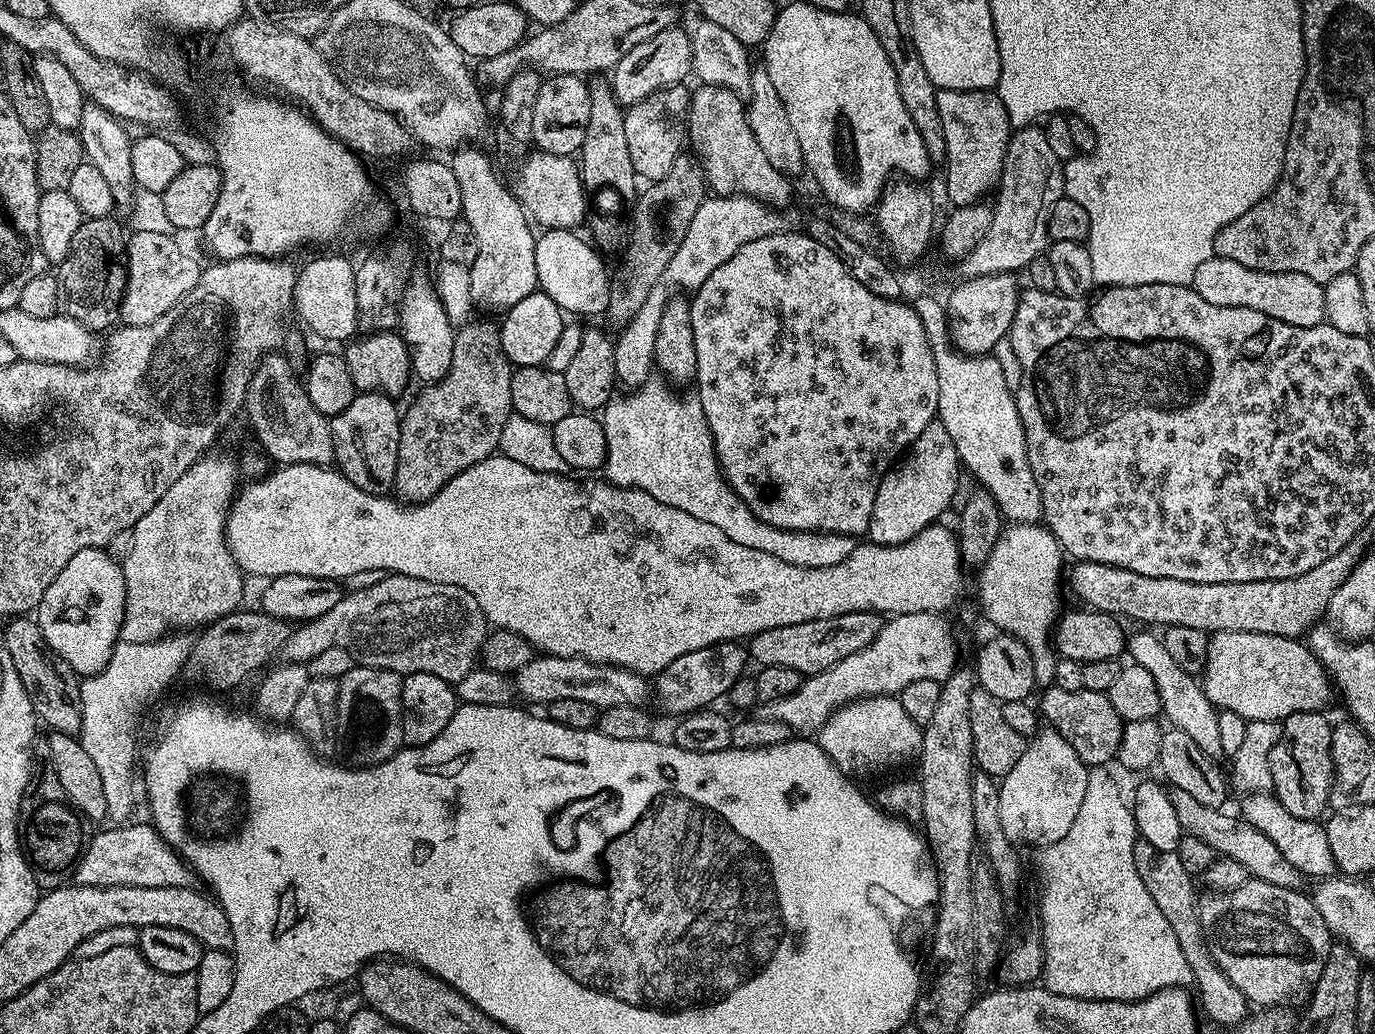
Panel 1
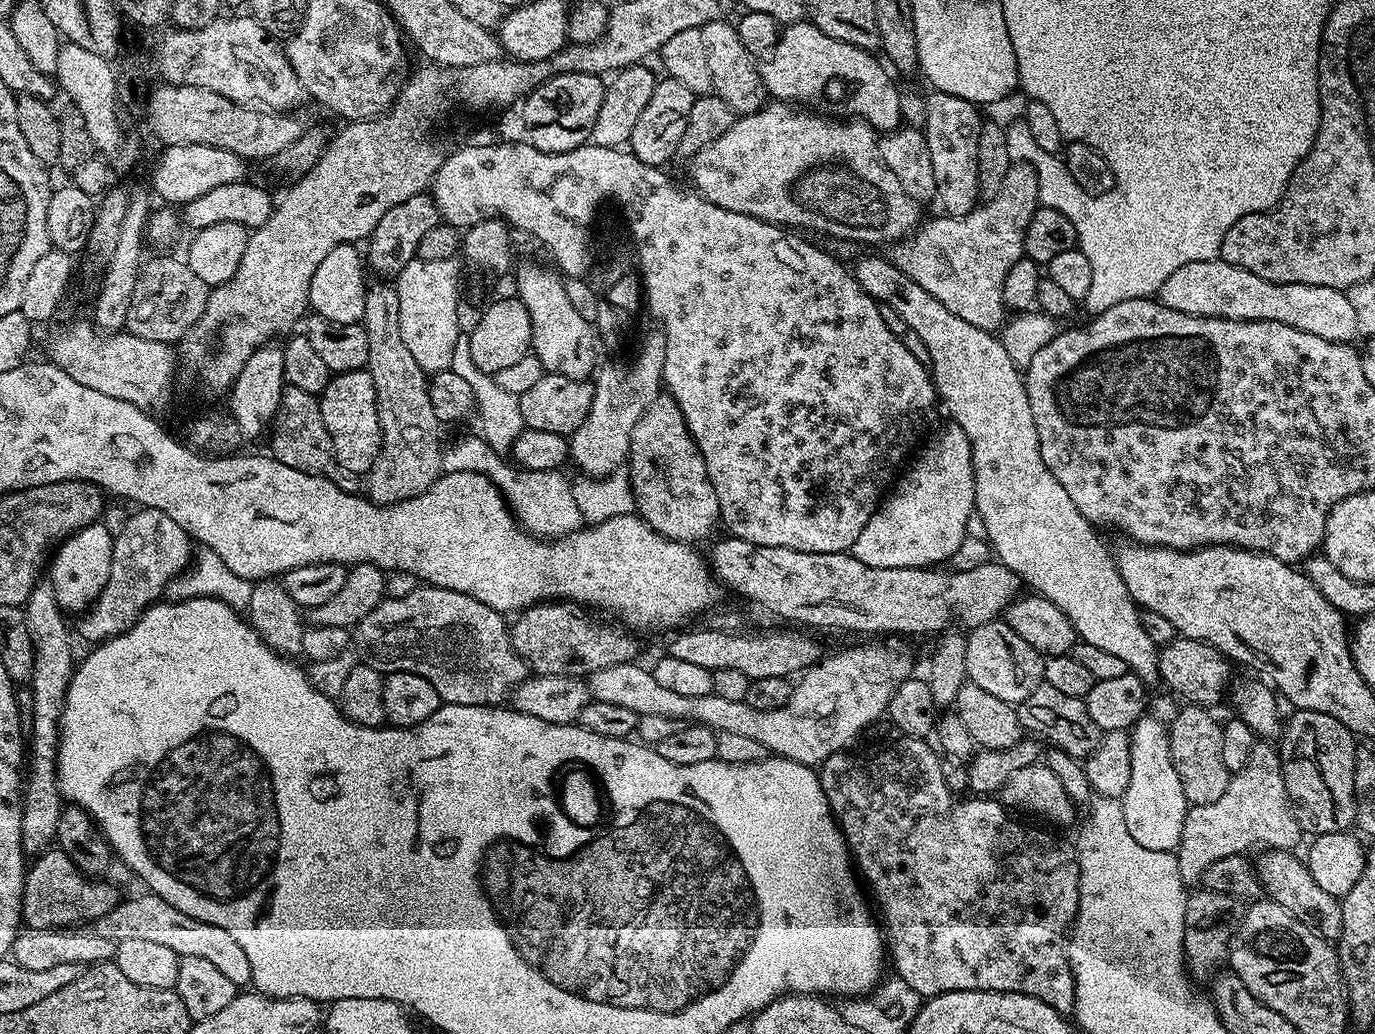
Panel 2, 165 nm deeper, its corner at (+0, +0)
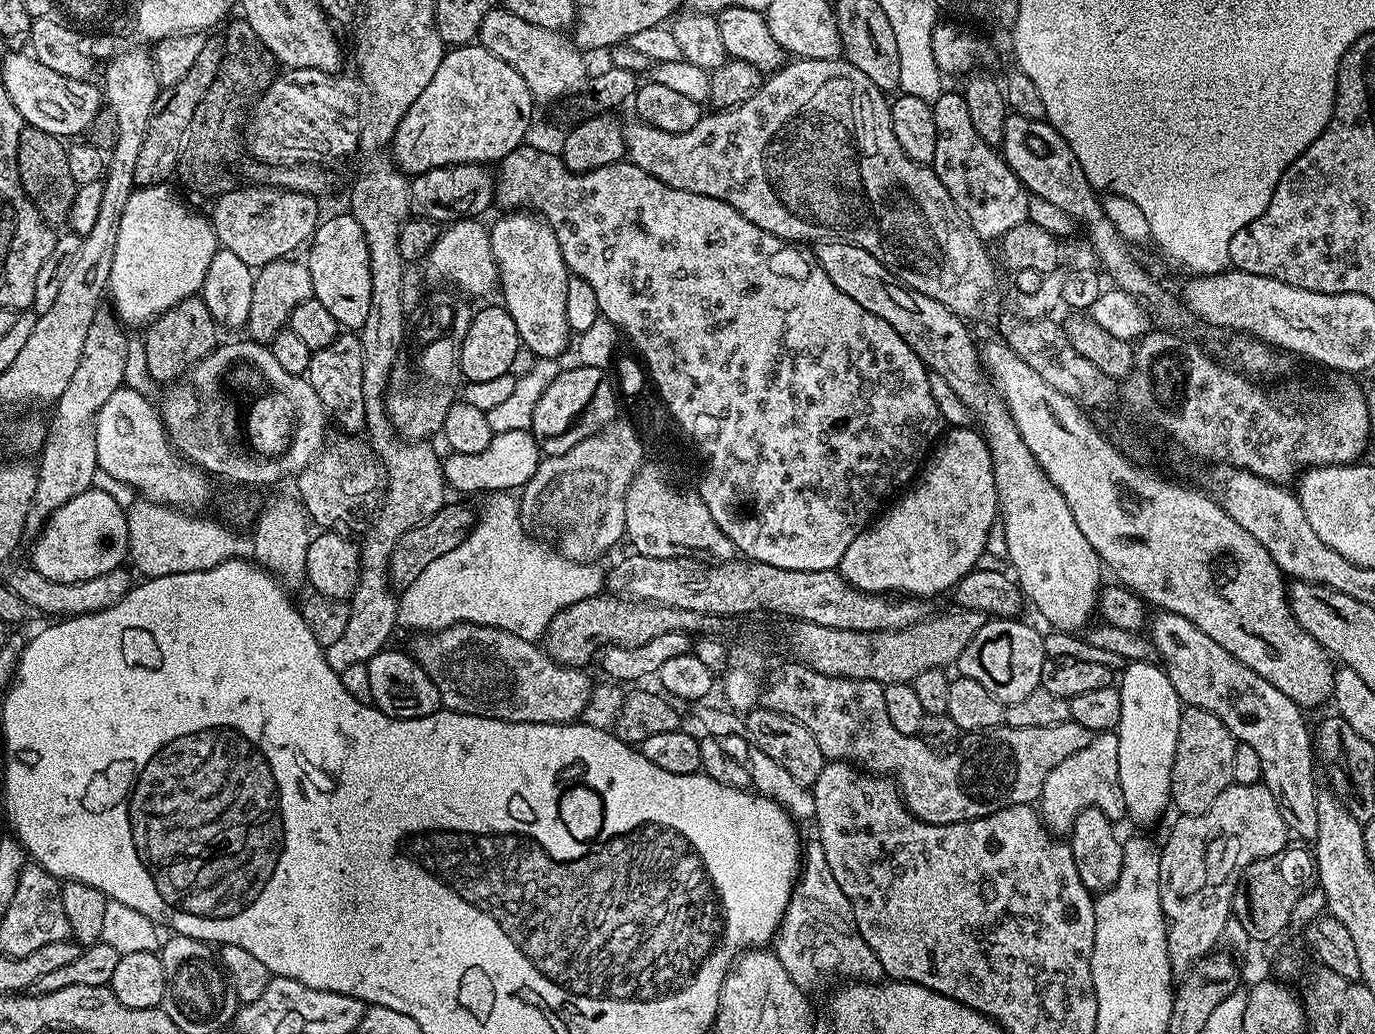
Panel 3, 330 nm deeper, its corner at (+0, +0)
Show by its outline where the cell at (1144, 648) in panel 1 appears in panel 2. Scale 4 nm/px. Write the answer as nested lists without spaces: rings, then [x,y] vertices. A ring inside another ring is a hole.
[[[864,256],[860,261],[855,261],[856,269],[854,275],[856,281],[862,286],[862,290],[866,290],[866,294],[870,294],[873,300],[880,304],[890,306],[891,309],[898,312],[899,317],[906,322],[906,325],[914,331],[918,332],[922,341],[926,342],[926,347],[930,352],[930,375],[936,386],[936,395],[948,407],[951,423],[962,426],[962,430],[966,430],[966,438],[970,438],[970,450],[974,458],[974,490],[976,491],[976,510],[982,516],[988,531],[988,540],[992,548],[996,551],[995,559],[999,563],[1005,564],[1012,572],[1023,578],[1023,581],[1032,586],[1033,593],[1045,596],[1050,602],[1054,602],[1054,606],[1058,606],[1058,610],[1062,610],[1066,614],[1066,618],[1070,618],[1070,622],[1074,626],[1077,637],[1083,643],[1090,646],[1098,646],[1102,650],[1110,650],[1110,654],[1122,658],[1122,662],[1126,662],[1128,671],[1133,672],[1138,679],[1151,682],[1155,681],[1160,675],[1158,670],[1158,658],[1160,657],[1160,648],[1154,642],[1150,642],[1150,637],[1147,636],[1146,630],[1142,630],[1142,622],[1140,621],[1141,609],[1132,601],[1130,590],[1126,590],[1126,582],[1122,582],[1122,574],[1116,569],[1116,557],[1106,545],[1100,541],[1100,536],[1097,529],[1087,520],[1086,517],[1078,510],[1078,506],[1074,506],[1074,501],[1070,499],[1070,494],[1066,494],[1066,490],[1062,487],[1062,482],[1058,482],[1058,478],[1054,478],[1054,474],[1050,474],[1050,470],[1046,466],[1046,462],[1042,462],[1042,450],[1038,446],[1038,430],[1034,426],[1034,414],[1030,414],[1030,398],[1028,391],[1024,389],[1024,377],[1021,369],[1017,368],[1006,350],[1003,348],[1003,342],[993,333],[982,330],[978,326],[970,326],[970,322],[962,322],[962,318],[958,318],[958,314],[950,314],[950,310],[946,310],[946,306],[942,306],[942,302],[938,302],[938,298],[934,298],[930,294],[926,294],[926,290],[922,290],[922,286],[918,286],[918,282],[914,282],[914,278],[906,278],[906,274],[902,274],[902,270],[898,270],[892,265],[891,260],[880,256]]]

